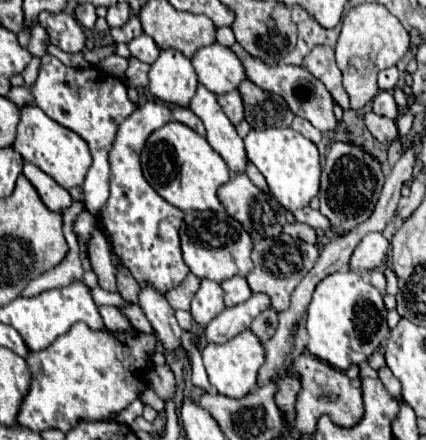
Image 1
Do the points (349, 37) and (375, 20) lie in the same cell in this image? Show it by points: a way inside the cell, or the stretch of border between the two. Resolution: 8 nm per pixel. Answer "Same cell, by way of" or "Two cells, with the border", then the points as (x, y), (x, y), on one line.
Same cell, by way of (362, 31)

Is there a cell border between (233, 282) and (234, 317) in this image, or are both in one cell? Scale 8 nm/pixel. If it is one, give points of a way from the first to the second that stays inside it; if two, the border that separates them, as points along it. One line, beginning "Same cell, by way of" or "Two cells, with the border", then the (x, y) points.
Two cells, with the border (225, 308), (234, 307), (234, 305), (239, 305), (240, 303), (247, 301), (253, 295), (253, 293)

